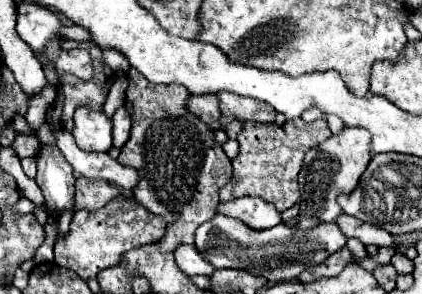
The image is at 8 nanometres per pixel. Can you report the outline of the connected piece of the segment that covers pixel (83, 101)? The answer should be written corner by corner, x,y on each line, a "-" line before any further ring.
61,41
61,49
87,49
93,57
95,75
89,81
81,81
73,75
63,75
59,89
65,93
65,107
61,115
61,125
73,125
73,113
78,107
91,107
101,111
109,93
109,85
115,81
115,75
105,66
101,49
93,45
93,41

